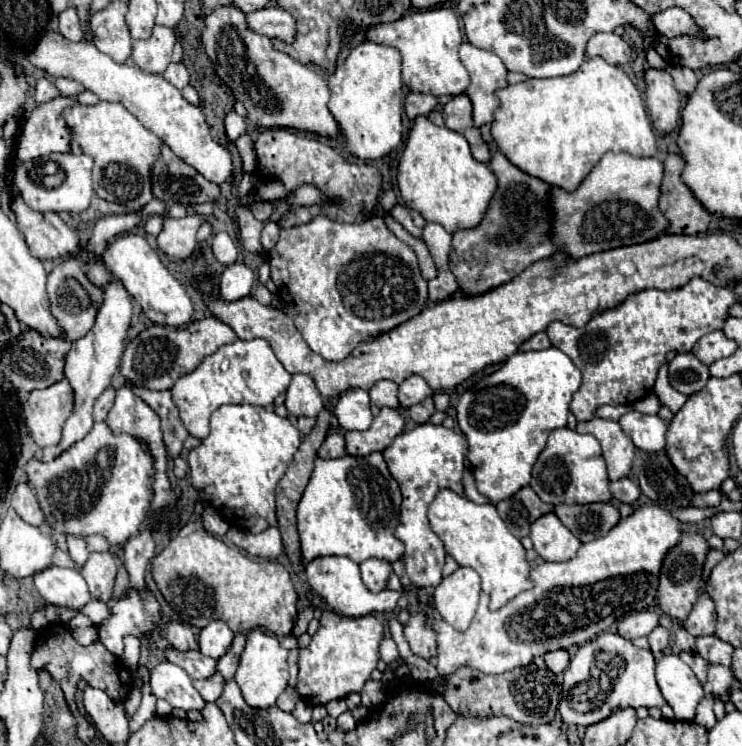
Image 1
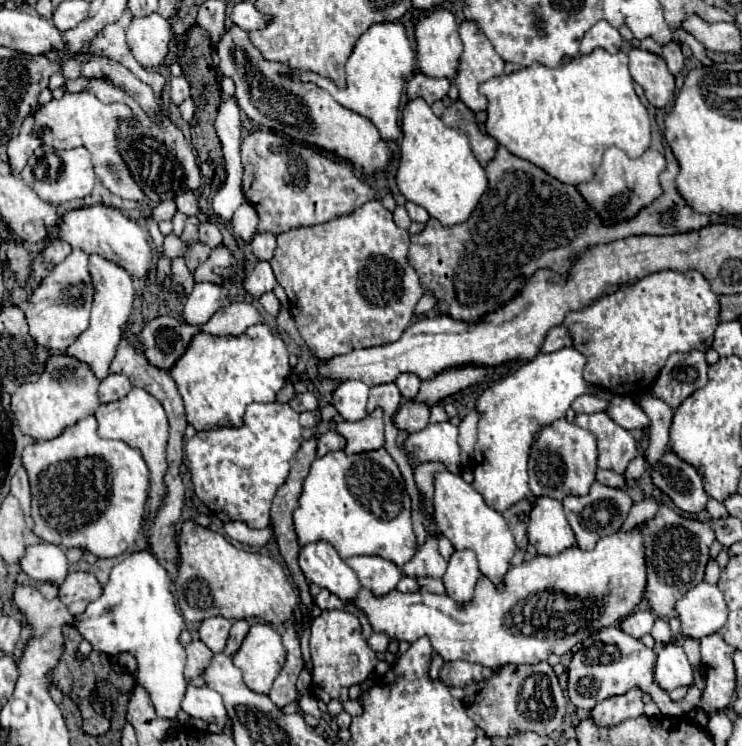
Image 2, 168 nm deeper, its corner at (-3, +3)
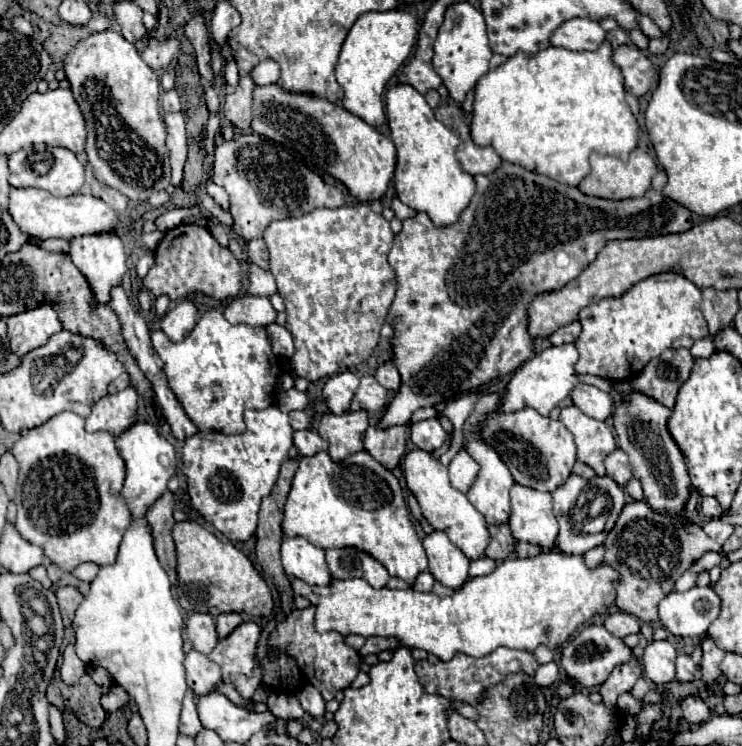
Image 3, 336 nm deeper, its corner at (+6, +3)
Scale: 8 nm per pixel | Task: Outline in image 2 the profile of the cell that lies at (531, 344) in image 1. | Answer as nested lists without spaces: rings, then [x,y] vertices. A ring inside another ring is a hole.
[[[556,326],[556,328],[552,328],[552,330],[546,334],[540,352],[556,352],[556,350],[560,350],[560,348],[564,348],[564,346],[570,346],[570,344],[572,344],[572,342],[570,342],[566,330],[564,330],[562,326]]]

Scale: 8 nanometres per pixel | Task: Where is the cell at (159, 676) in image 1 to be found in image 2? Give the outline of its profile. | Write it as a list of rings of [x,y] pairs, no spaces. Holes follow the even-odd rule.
[[[188,682],[186,696],[182,700],[182,710],[188,712],[192,718],[200,718],[204,722],[216,722],[218,726],[230,724],[222,696],[208,686],[196,688]]]

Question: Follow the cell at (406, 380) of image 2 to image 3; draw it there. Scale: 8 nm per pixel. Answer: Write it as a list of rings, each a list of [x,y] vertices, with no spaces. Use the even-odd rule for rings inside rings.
[[[385,362],[385,364],[381,364],[377,370],[375,370],[375,380],[381,384],[381,386],[385,386],[387,390],[397,390],[399,388],[399,384],[401,384],[401,378],[399,378],[399,372],[397,372],[397,368],[391,364],[391,362]]]

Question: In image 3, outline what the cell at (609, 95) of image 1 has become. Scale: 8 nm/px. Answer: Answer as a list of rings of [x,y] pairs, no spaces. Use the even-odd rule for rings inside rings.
[[[605,40],[593,52],[571,52],[549,46],[533,56],[517,52],[495,70],[489,70],[475,86],[471,138],[477,146],[491,146],[505,162],[549,176],[561,184],[579,186],[589,174],[589,154],[601,152],[627,160],[637,146],[637,120],[625,102],[623,74],[611,60],[613,48]]]

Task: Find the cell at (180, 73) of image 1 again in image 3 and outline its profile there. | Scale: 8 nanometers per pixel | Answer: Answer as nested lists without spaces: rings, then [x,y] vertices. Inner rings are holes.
[[[169,90],[169,92],[163,92],[161,96],[161,108],[165,112],[179,112],[181,106],[179,106],[179,96],[175,90]]]

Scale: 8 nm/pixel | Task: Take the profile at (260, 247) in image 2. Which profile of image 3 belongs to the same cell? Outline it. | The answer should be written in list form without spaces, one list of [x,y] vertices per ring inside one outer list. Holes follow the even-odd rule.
[[[261,238],[247,242],[247,256],[259,268],[265,268],[265,270],[269,268],[269,252],[267,252],[267,246]]]

